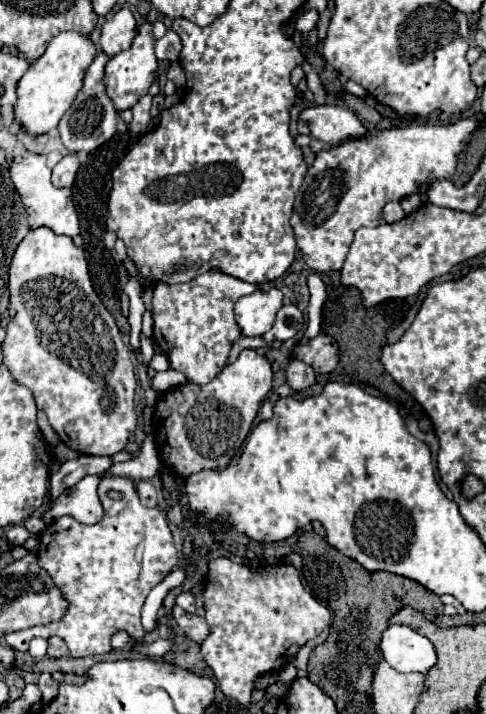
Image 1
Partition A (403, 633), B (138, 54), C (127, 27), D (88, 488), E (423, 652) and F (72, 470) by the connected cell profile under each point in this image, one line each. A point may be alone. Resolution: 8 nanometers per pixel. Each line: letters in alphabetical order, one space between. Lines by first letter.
A E
B
C
D
F

